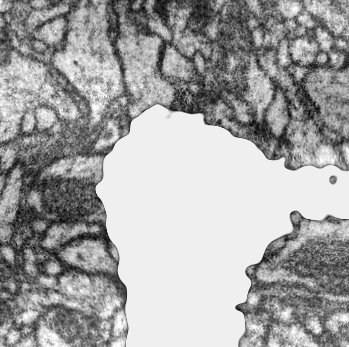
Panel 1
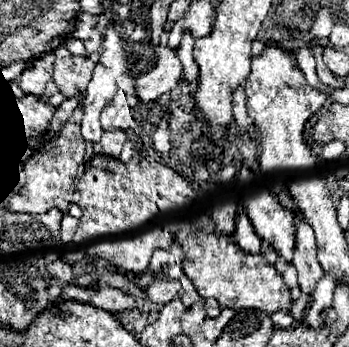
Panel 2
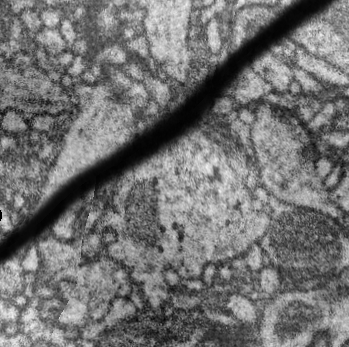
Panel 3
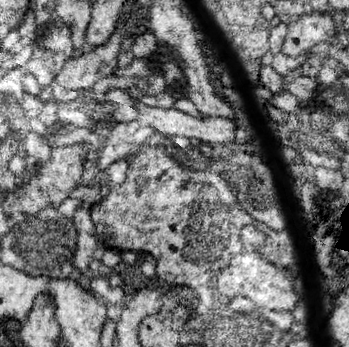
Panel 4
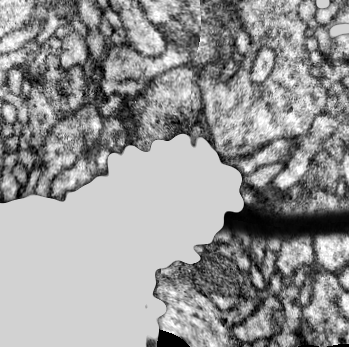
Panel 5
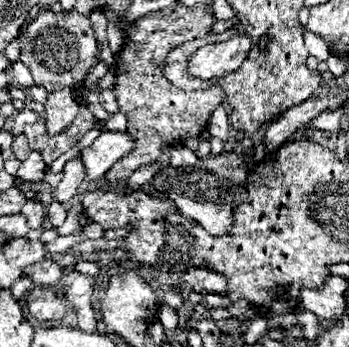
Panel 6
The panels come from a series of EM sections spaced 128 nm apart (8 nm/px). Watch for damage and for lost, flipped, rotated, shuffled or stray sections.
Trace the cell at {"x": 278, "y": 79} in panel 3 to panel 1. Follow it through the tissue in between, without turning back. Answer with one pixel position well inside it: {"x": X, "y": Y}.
{"x": 303, "y": 50}

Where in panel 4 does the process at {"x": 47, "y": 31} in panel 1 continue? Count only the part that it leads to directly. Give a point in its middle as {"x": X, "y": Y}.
{"x": 313, "y": 29}

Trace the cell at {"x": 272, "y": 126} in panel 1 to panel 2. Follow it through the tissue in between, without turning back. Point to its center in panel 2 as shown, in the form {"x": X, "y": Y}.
{"x": 104, "y": 86}

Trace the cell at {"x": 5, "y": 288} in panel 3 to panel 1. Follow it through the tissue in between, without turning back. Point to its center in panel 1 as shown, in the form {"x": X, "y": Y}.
{"x": 1, "y": 225}

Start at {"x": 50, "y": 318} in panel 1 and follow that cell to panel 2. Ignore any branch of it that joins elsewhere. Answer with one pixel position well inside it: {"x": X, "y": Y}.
{"x": 245, "y": 337}

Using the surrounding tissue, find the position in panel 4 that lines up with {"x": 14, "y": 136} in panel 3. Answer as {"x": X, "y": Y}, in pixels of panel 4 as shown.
{"x": 322, "y": 145}

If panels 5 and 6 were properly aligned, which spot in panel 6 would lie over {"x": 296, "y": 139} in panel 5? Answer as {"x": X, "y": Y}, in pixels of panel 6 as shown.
{"x": 294, "y": 124}

